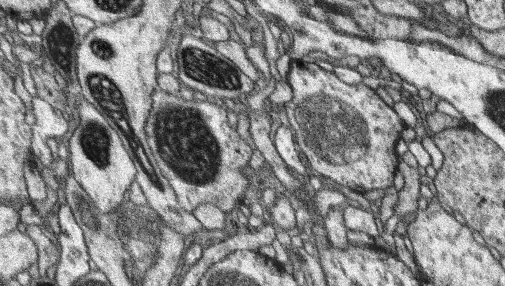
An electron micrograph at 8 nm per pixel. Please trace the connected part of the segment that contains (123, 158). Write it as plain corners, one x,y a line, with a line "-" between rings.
83,99
83,103
79,105
79,112
81,125
70,139
72,176
83,183
87,193
91,194
96,205
103,208
103,211
119,210
123,207
125,197
127,200
131,185
135,180
138,181
137,164
117,130
117,125
107,118
107,114
101,111
101,108

